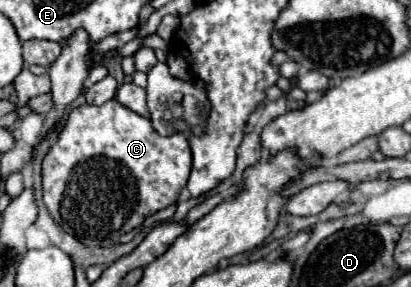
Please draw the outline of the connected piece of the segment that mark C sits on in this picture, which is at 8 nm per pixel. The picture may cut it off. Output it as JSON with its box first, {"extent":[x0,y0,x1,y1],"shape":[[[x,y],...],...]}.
{"extent":[43,100,191,248],"shape":[[[109,100],[101,106],[83,104],[69,112],[57,142],[43,158],[43,202],[65,232],[75,238],[79,236],[87,246],[105,248],[117,244],[123,234],[139,228],[147,216],[173,204],[177,194],[185,188],[189,172],[191,148],[181,132],[163,138],[153,130],[151,120],[131,112],[117,100]]]}

